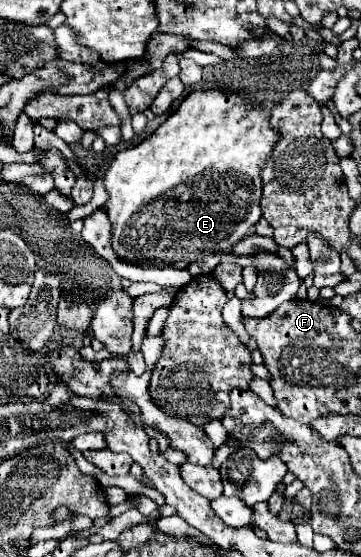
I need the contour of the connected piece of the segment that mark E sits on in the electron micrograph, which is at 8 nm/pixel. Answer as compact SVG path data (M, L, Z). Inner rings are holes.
M194 90L152 136L134 148L120 150L104 176L110 194L106 212L112 222L112 238L120 258L144 268L192 268L190 264L196 262L196 258L230 250L240 242L262 218L260 170L280 140L280 132L270 124L270 116L268 108L250 106L244 94ZM151 218L168 218L168 226L162 226L166 222L151 222Z

